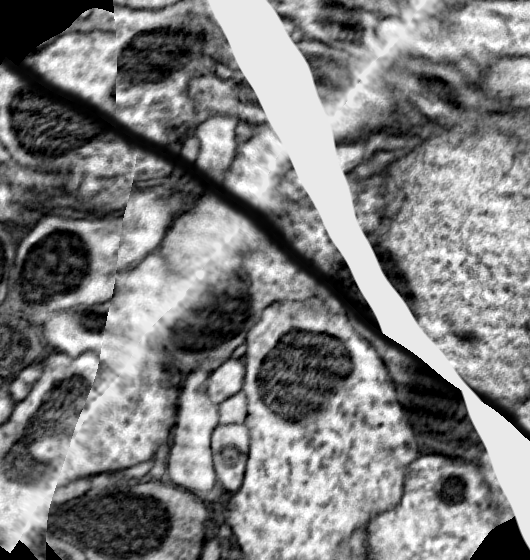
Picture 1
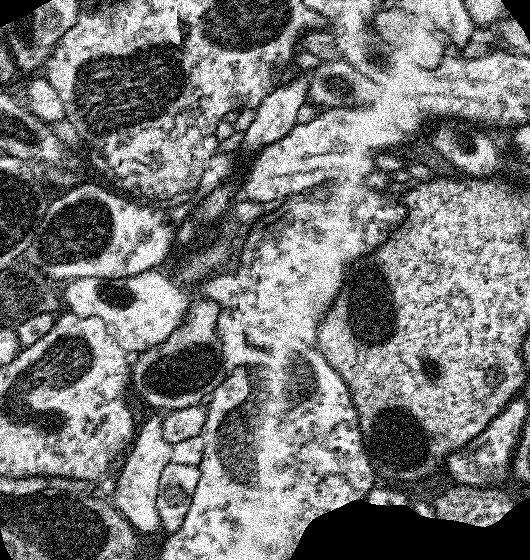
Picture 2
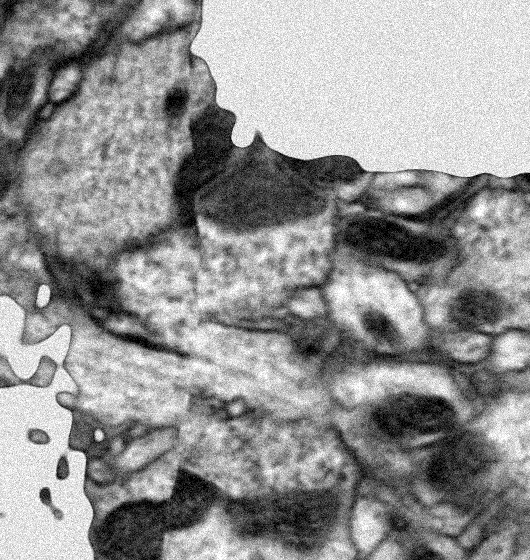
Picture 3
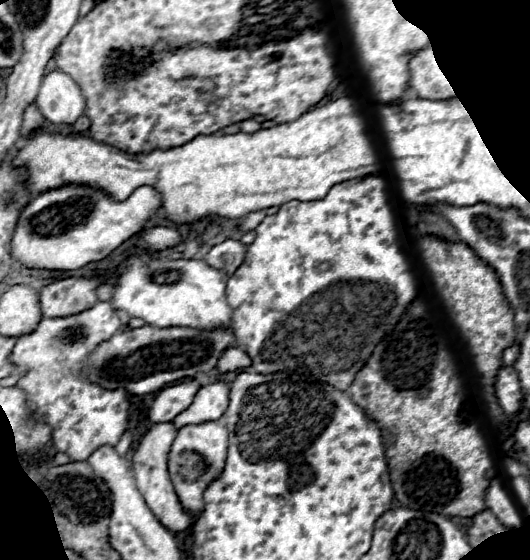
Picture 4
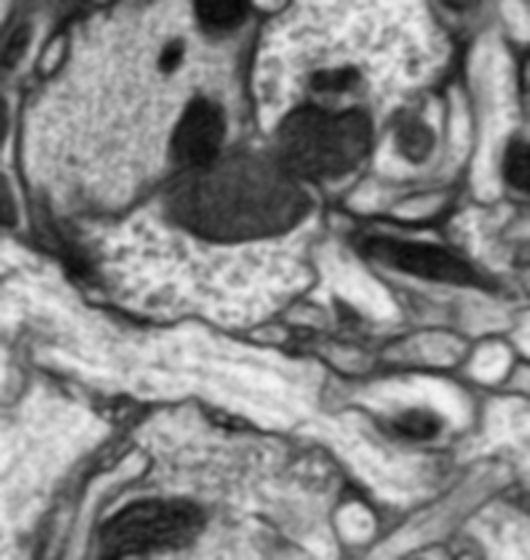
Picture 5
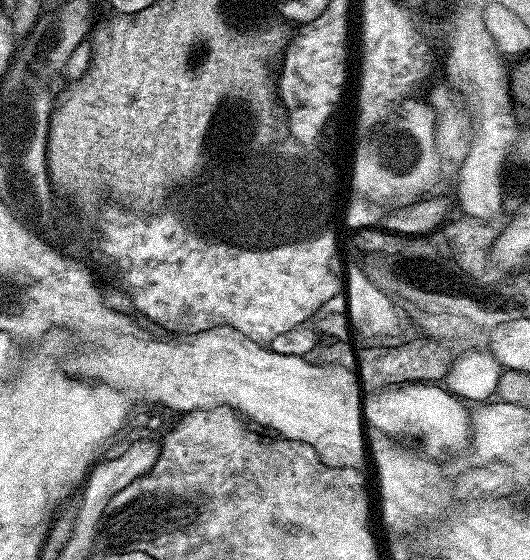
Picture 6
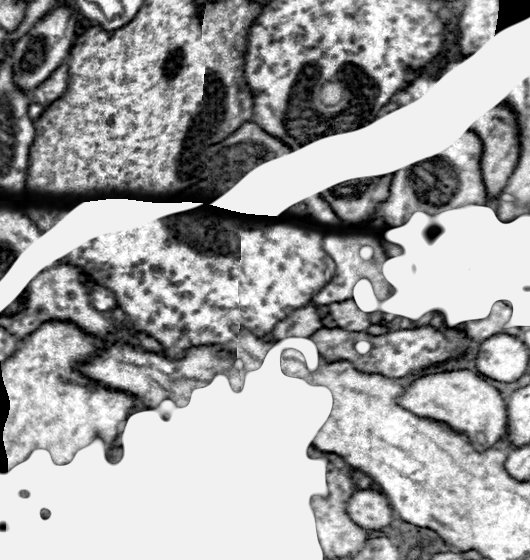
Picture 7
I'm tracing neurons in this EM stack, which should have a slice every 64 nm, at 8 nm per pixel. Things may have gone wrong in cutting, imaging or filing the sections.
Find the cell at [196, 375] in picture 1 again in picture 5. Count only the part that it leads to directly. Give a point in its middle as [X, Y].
[461, 133]

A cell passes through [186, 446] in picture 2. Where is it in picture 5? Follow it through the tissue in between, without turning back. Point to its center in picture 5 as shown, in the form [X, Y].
[368, 199]

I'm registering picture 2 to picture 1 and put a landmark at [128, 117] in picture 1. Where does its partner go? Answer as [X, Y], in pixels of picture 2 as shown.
[205, 69]

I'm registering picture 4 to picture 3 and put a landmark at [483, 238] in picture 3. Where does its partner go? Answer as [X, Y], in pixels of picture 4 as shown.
[94, 400]

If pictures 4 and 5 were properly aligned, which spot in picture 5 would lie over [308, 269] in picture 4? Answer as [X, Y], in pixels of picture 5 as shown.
[232, 264]

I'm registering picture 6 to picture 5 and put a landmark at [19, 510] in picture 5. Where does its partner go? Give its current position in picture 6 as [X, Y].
[22, 500]

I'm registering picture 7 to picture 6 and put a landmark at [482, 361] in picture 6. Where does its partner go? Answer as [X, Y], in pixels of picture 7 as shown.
[513, 342]

